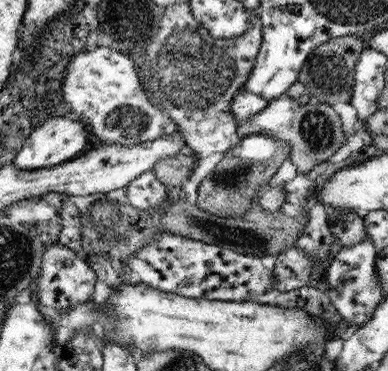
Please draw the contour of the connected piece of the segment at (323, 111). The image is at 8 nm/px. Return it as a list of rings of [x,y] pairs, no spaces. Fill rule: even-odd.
[[[283,93],[277,100],[271,101],[261,113],[239,123],[237,131],[239,140],[251,134],[264,134],[289,142],[291,162],[297,166],[297,172],[305,174],[323,161],[329,161],[345,143],[347,134],[342,131],[341,125],[339,114],[330,104],[309,102],[301,106],[297,99]]]

